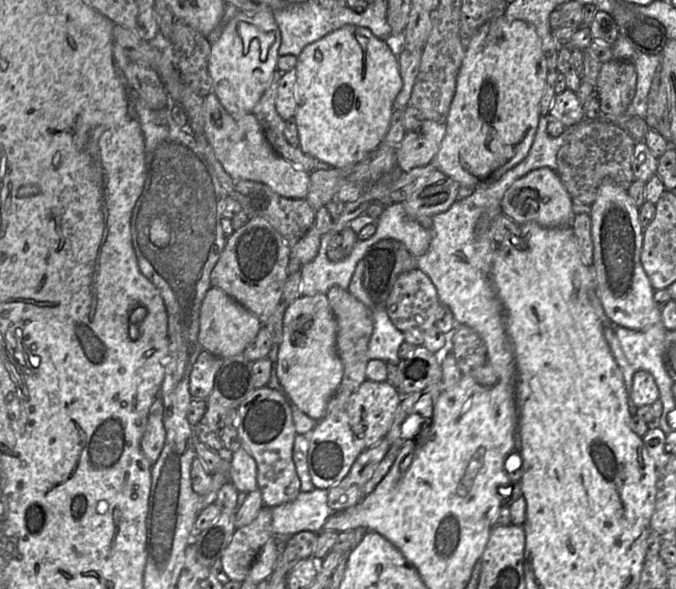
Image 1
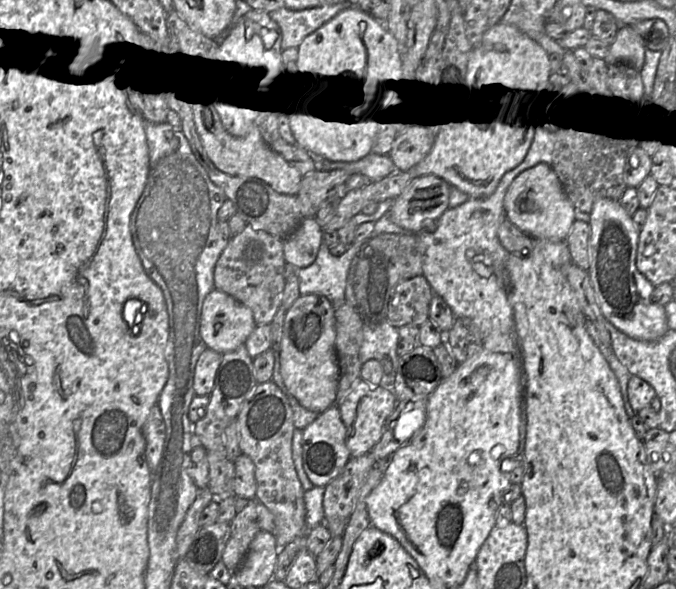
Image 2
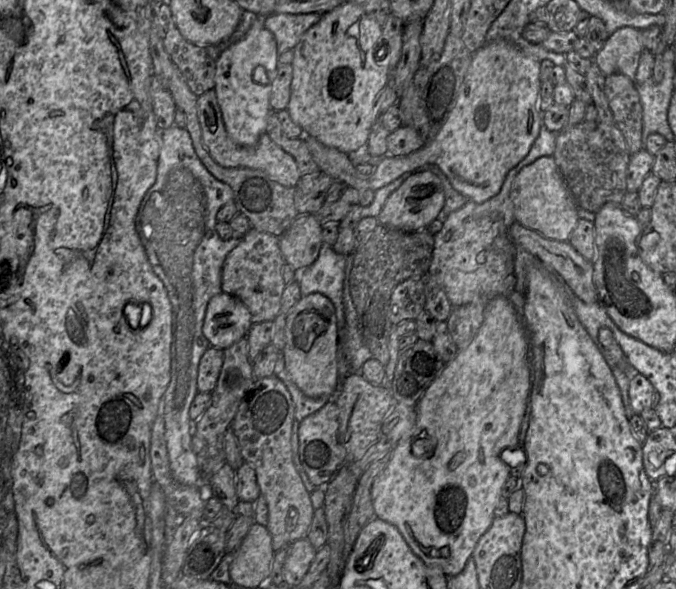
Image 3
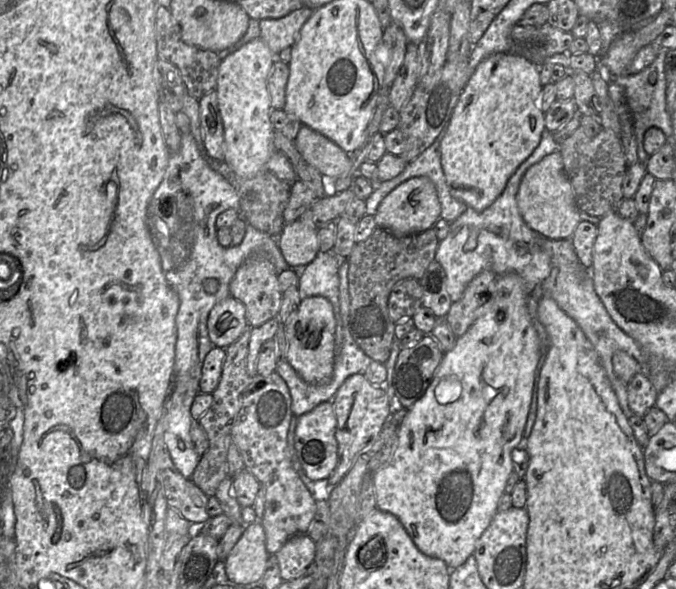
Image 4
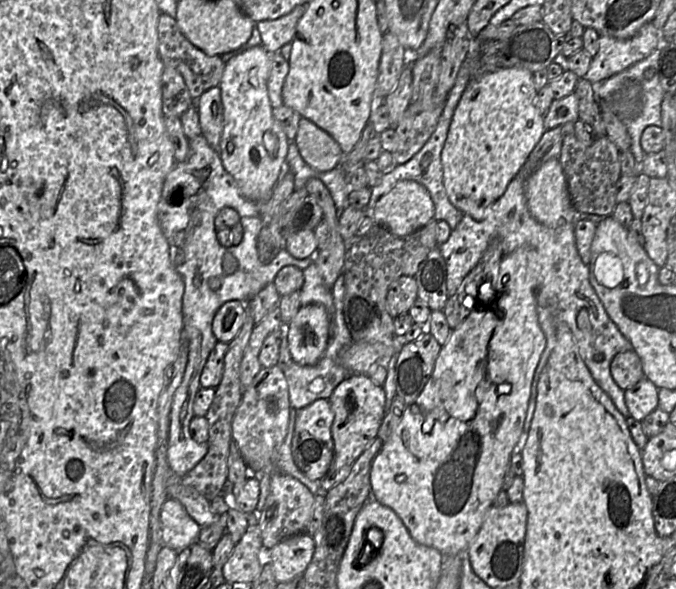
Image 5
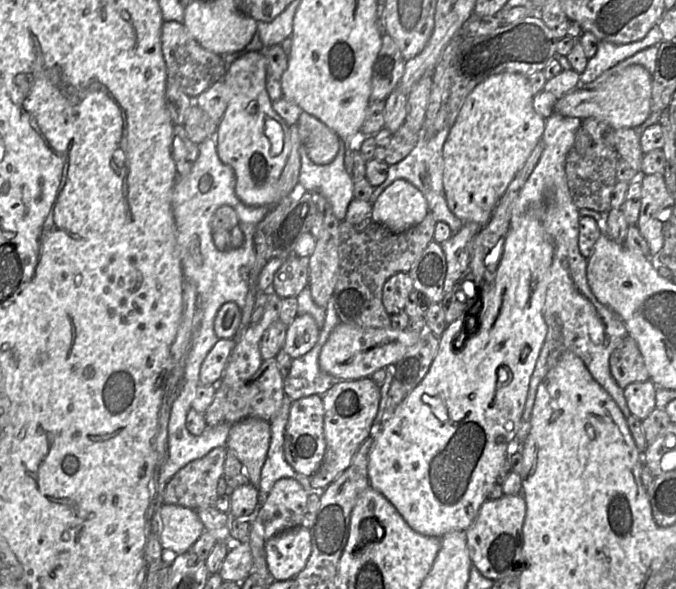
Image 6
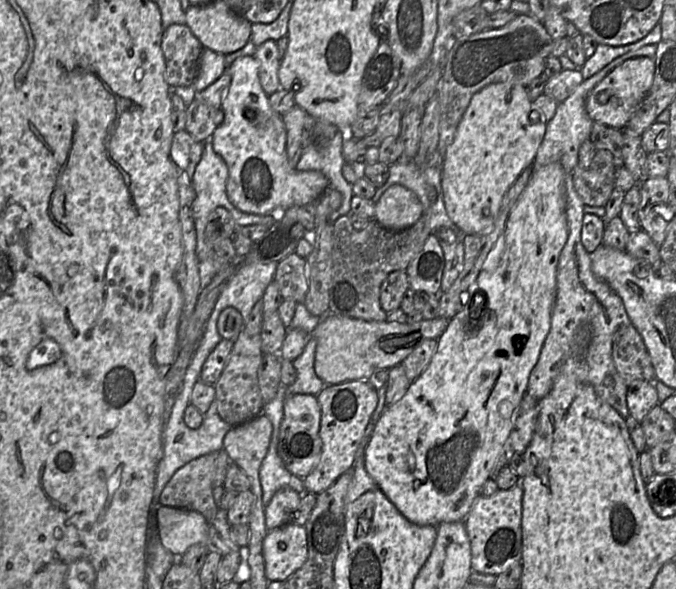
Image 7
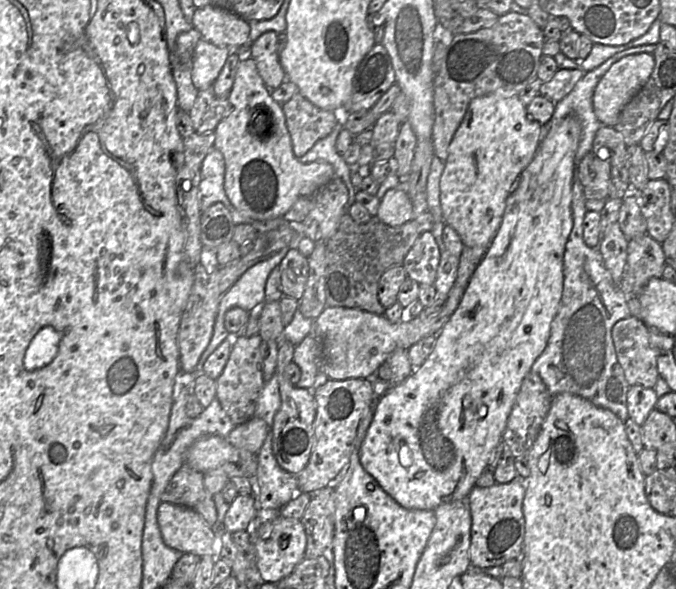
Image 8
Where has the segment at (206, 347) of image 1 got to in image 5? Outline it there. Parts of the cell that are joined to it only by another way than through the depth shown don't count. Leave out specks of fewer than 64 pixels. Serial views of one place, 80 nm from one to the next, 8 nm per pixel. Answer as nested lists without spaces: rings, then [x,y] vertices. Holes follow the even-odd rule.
[[[232,300],[224,303],[216,312],[212,332],[220,342],[231,342],[240,331],[245,319],[245,304]]]

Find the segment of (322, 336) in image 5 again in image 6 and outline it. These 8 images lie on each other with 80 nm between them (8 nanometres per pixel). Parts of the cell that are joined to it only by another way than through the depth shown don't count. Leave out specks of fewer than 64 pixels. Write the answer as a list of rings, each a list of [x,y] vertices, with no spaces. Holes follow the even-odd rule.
[[[298,315],[287,327],[283,349],[292,359],[300,358],[315,346],[319,335],[320,329],[311,315]]]

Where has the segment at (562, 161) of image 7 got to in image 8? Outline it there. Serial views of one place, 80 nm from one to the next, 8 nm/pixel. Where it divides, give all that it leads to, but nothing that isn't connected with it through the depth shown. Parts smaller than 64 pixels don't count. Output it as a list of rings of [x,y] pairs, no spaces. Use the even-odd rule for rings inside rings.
[[[647,44],[647,45],[641,45],[641,46],[636,46],[636,47],[626,49],[624,51],[614,54],[612,57],[610,57],[608,60],[606,60],[597,68],[588,72],[584,72],[584,75],[575,84],[572,91],[556,104],[555,111],[552,118],[545,126],[543,126],[543,137],[547,135],[547,133],[549,132],[553,124],[561,122],[562,119],[565,117],[575,116],[581,124],[581,135],[580,135],[578,149],[575,155],[575,166],[578,167],[578,165],[581,163],[584,156],[588,154],[589,152],[592,152],[593,141],[594,141],[596,132],[598,131],[599,127],[603,125],[596,117],[594,113],[594,109],[593,109],[593,93],[598,82],[600,81],[602,76],[609,70],[609,68],[615,62],[619,61],[621,58],[628,55],[637,54],[637,53],[653,54],[655,47],[656,45]]]

